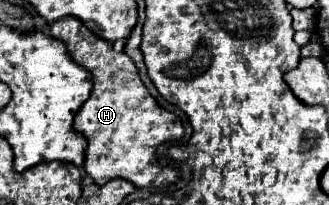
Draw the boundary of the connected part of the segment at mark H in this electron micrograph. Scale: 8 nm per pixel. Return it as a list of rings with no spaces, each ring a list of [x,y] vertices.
[[[78,18],[56,20],[52,24],[52,36],[64,40],[72,60],[94,76],[92,96],[74,116],[74,130],[88,138],[84,160],[86,174],[98,186],[104,186],[114,178],[128,180],[138,188],[162,188],[178,182],[180,172],[172,166],[166,166],[166,176],[160,176],[164,164],[160,164],[158,150],[166,142],[176,142],[184,136],[182,120],[158,106],[142,84],[132,60],[114,48],[112,42],[104,42],[104,38],[92,34]]]

